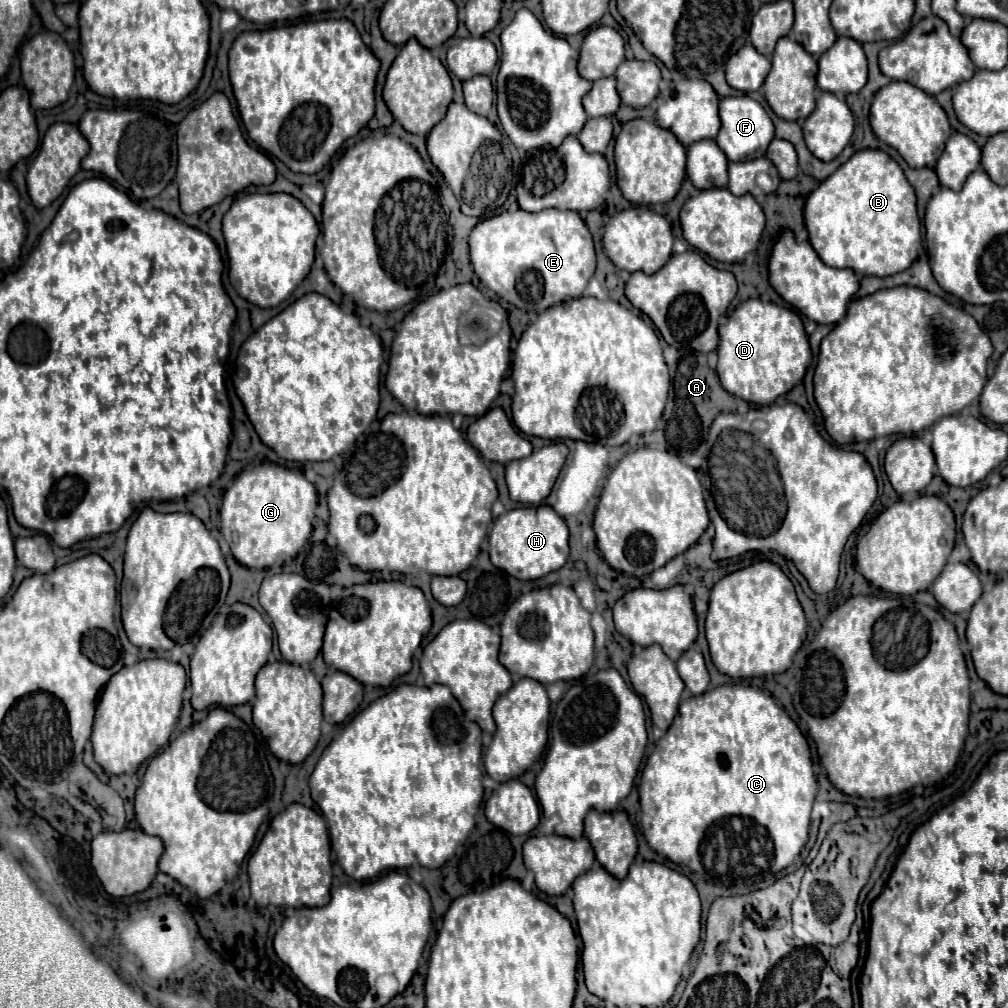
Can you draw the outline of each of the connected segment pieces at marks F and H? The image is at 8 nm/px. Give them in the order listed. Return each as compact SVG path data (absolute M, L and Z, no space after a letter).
M748 95L724 97L720 101L720 119L722 119L722 127L716 137L716 143L730 161L746 161L746 159L762 157L766 153L768 143L774 139L772 119L768 117L766 109Z
M518 507L506 511L494 521L490 531L490 559L516 579L538 579L560 569L568 559L568 527L564 519L550 507Z

